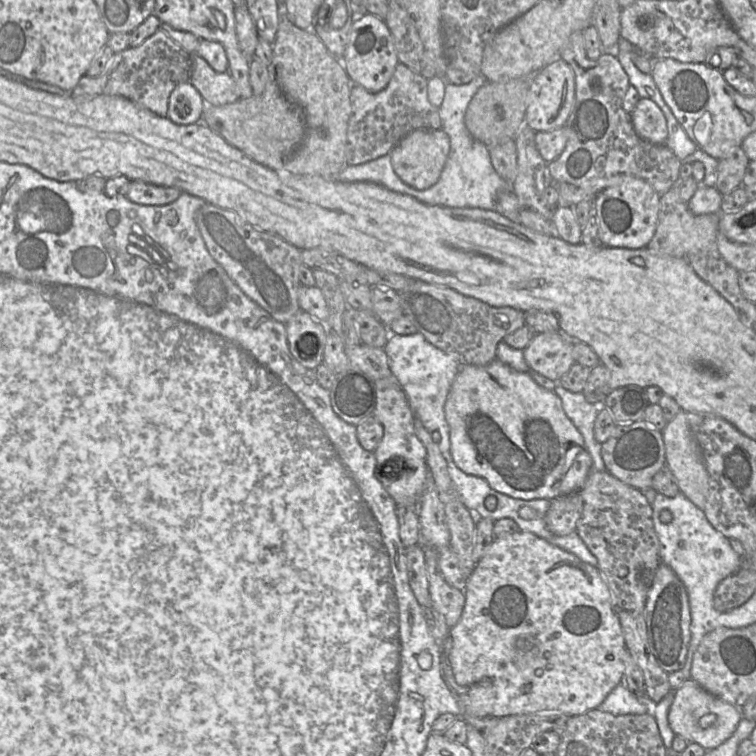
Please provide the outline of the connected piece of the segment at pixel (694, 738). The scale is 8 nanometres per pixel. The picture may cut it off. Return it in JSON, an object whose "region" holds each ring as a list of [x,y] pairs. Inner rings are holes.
{"region":[[[692,679],[685,680],[674,690],[674,700],[668,713],[672,731],[688,743],[697,743],[705,750],[717,748],[730,738],[742,718],[742,712],[738,707],[713,696]]]}

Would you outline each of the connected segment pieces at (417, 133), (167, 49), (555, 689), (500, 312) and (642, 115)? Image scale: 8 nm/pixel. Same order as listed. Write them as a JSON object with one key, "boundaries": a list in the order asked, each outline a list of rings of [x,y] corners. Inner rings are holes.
{"boundaries":[[[[414,130],[404,136],[391,150],[392,166],[397,176],[416,190],[432,187],[440,178],[450,152],[450,138],[440,130]]],[[[158,29],[141,45],[115,53],[107,69],[101,75],[97,77],[84,75],[71,91],[71,96],[120,96],[146,108],[157,116],[167,117],[171,92],[178,85],[189,81],[190,73],[191,54],[165,31]]],[[[517,531],[513,534],[495,537],[470,573],[464,593],[465,606],[459,622],[450,628],[445,639],[439,642],[443,678],[465,715],[477,718],[534,713],[563,713],[568,716],[578,716],[598,708],[609,693],[624,682],[625,640],[619,619],[612,609],[610,591],[597,567],[583,562],[575,555],[535,534]]],[[[421,280],[409,281],[409,285],[400,291],[402,311],[425,339],[440,350],[456,356],[461,364],[484,366],[496,359],[496,348],[505,336],[523,327],[524,312],[512,307],[493,307],[476,298],[458,293],[457,291],[429,284]]],[[[640,98],[631,113],[631,119],[636,133],[641,138],[653,144],[665,144],[668,136],[667,121],[655,102]]]]}

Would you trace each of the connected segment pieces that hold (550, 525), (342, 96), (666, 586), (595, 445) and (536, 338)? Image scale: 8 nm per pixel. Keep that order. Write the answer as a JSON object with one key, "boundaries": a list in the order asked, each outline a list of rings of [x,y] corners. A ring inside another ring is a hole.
{"boundaries":[[[[580,492],[559,496],[550,501],[550,507],[544,516],[546,528],[557,536],[576,531],[583,510]]],[[[278,2],[279,5],[280,20],[264,92],[221,106],[206,106],[202,123],[249,158],[270,169],[296,175],[336,178],[348,166],[346,144],[353,83],[346,73],[343,59],[333,56],[313,30],[303,30],[295,26],[286,14],[281,14],[281,6],[284,4]]],[[[663,563],[659,564],[647,593],[645,622],[650,650],[658,665],[667,673],[682,670],[691,639],[688,594],[677,575]]],[[[556,383],[553,391],[561,399],[567,417],[584,438],[585,445],[592,458],[592,471],[605,471],[605,464],[601,456],[602,444],[594,437],[594,422],[597,414],[606,407],[605,403],[589,403],[582,392],[571,392],[559,383]]],[[[560,331],[534,334],[522,351],[532,370],[554,382],[558,382],[575,363],[573,341]]]]}

